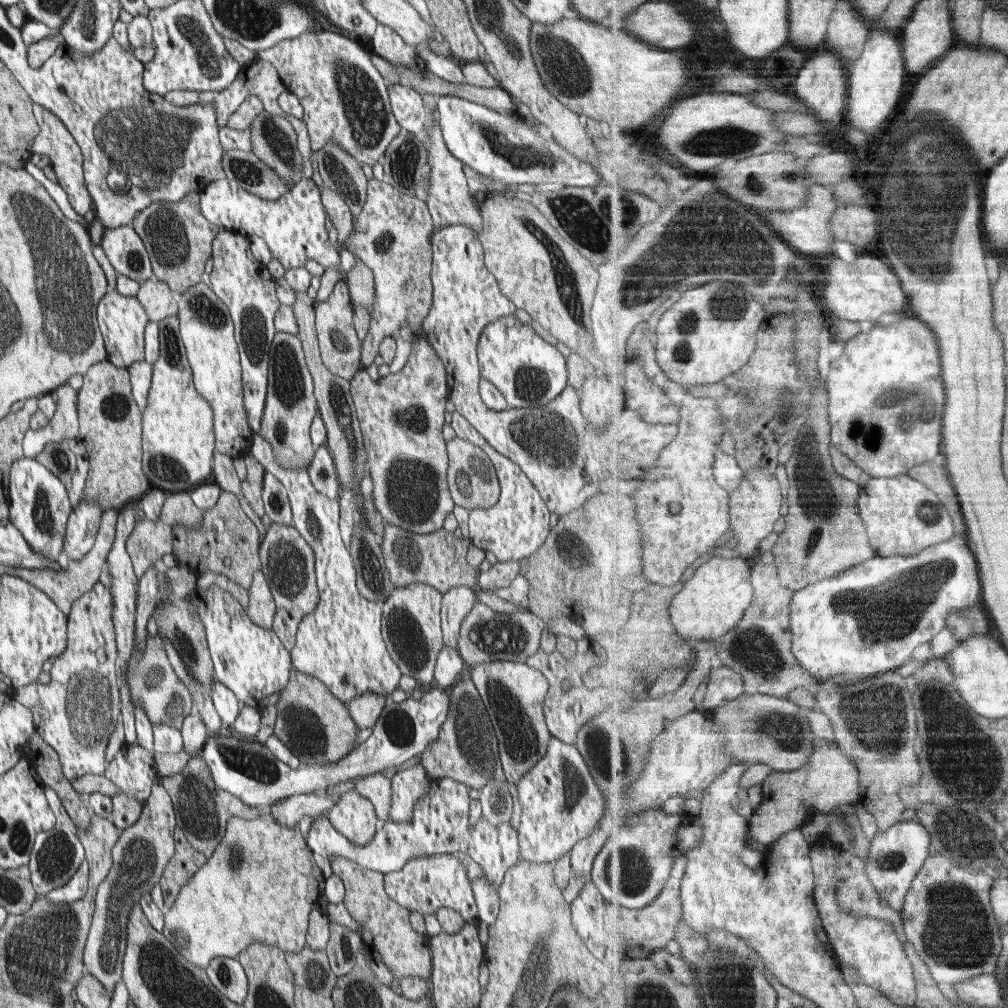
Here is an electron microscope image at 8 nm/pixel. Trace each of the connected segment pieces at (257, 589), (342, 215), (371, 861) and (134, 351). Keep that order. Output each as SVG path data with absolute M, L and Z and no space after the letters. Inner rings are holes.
M257 570L254 573L249 592L249 602L246 614L253 623L262 628L270 629L276 615L276 604L272 596L267 578Z
M328 187L321 191L321 199L323 200L325 212L328 212L328 216L332 220L333 227L338 230L338 241L335 247L338 252L341 252L345 240L353 229L351 210L340 195Z
M452 778L439 779L433 782L414 806L413 819L410 822L380 823L372 841L368 845L359 846L346 839L339 831L330 825L328 814L314 815L308 833L307 846L315 864L320 869L321 880L333 875L330 861L336 857L346 857L357 862L358 866L380 872L382 875L402 870L409 860L416 857L426 857L442 854L456 854L462 851L480 870L484 871L483 879L488 880L492 888L499 888L504 875L514 866L519 858L518 835L508 824L494 827L483 817L475 826L470 825L469 786Z
M114 290L107 292L96 309L97 325L104 340L106 359L118 368L128 369L132 364L145 360L144 330L149 318L136 297L127 297Z

